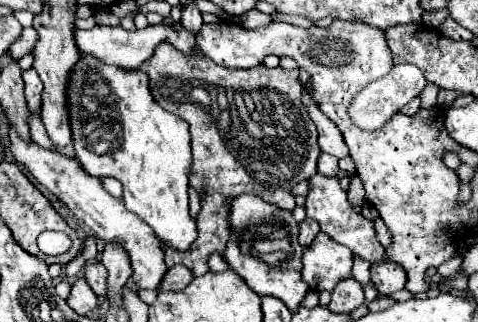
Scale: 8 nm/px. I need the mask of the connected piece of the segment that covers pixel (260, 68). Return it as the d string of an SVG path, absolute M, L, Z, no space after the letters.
M159 43L153 51L153 57L141 63L139 71L143 71L149 77L149 91L153 99L165 111L179 115L191 125L193 163L191 163L189 183L201 195L201 211L196 218L198 236L191 249L185 253L169 251L167 247L163 251L167 267L181 263L191 269L193 277L199 277L207 273L205 261L209 259L209 255L214 252L223 253L225 250L230 234L227 211L229 211L229 201L235 195L253 193L263 197L267 203L285 207L287 211L295 207L295 199L289 193L291 185L305 181L309 179L309 175L317 173L317 157L321 153L317 145L317 129L301 103L299 71L287 71L281 67L267 69L265 65L257 65L253 69L217 67L211 59L205 59L205 55L199 57L181 55L181 51L177 51L169 43Z

